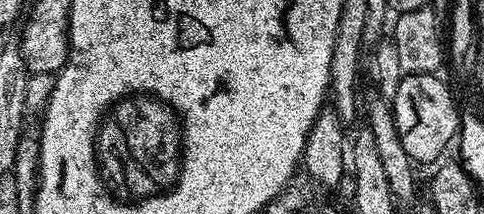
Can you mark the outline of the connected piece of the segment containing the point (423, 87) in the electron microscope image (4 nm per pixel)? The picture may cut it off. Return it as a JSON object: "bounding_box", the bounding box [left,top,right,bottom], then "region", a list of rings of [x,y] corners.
{"bounding_box":[391,74,460,163],"region":[[[408,74],[401,79],[397,96],[391,103],[396,128],[403,146],[414,163],[436,163],[460,131],[460,109],[448,83],[437,74]]]}

